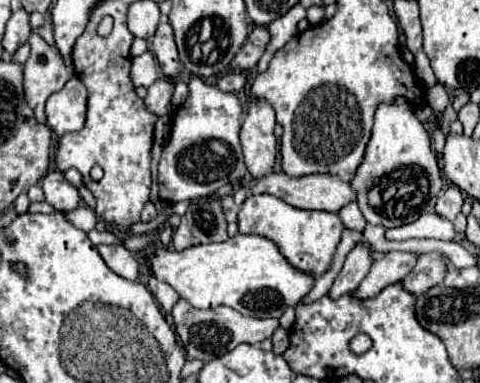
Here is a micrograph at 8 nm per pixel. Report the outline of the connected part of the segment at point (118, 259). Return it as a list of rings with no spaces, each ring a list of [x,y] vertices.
[[[117,243],[117,245],[97,245],[97,249],[99,249],[99,255],[103,257],[103,261],[107,263],[107,267],[111,271],[115,271],[117,275],[121,275],[129,281],[135,281],[139,277],[137,259],[121,243]]]

